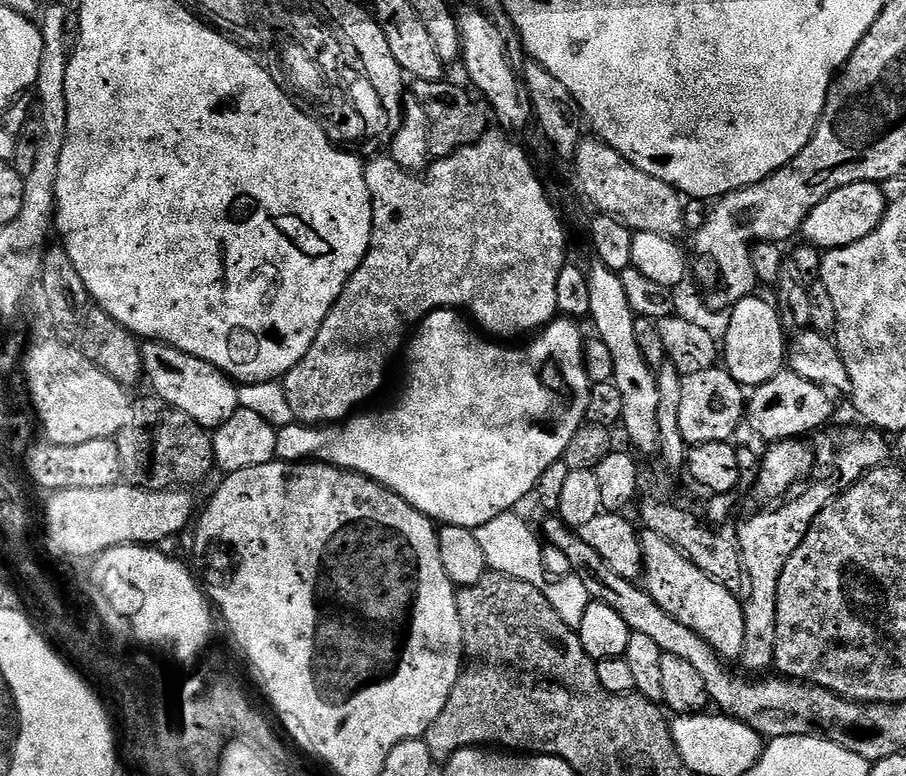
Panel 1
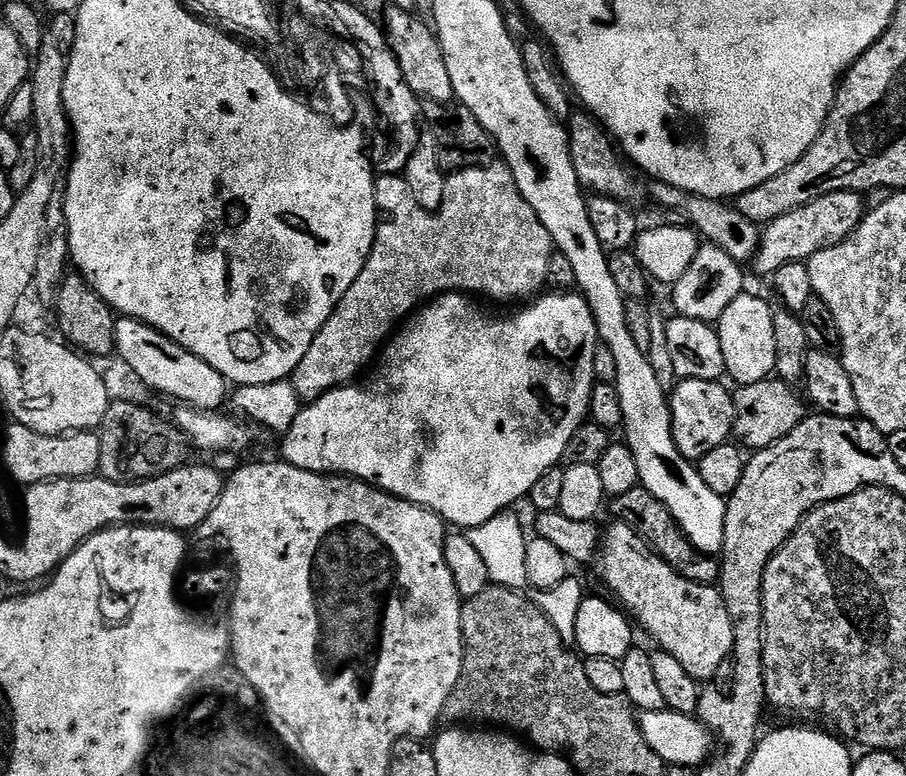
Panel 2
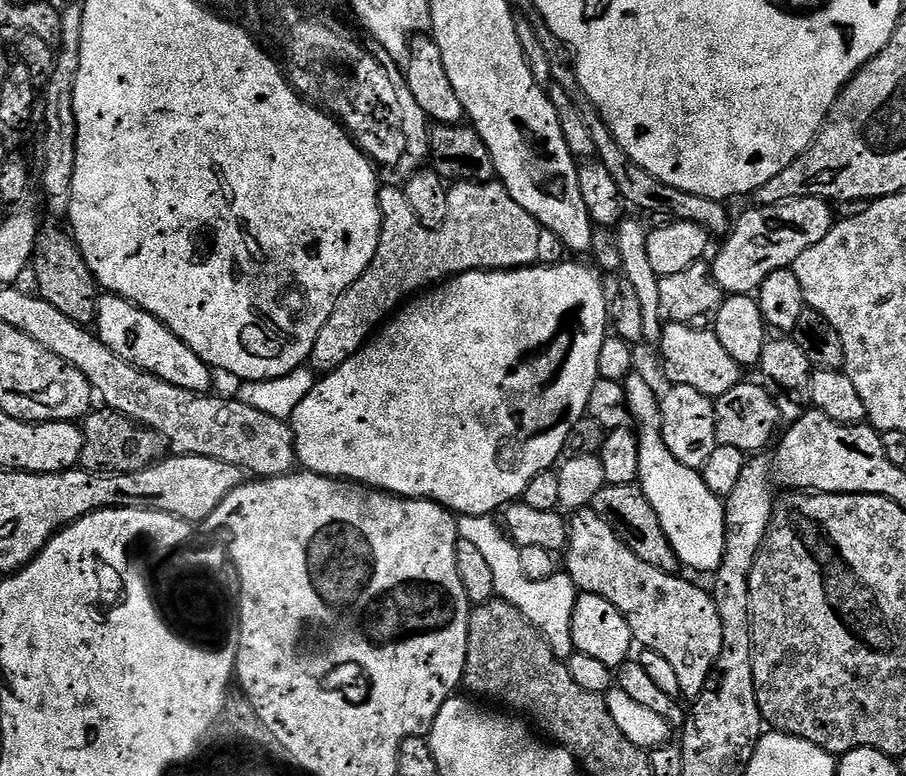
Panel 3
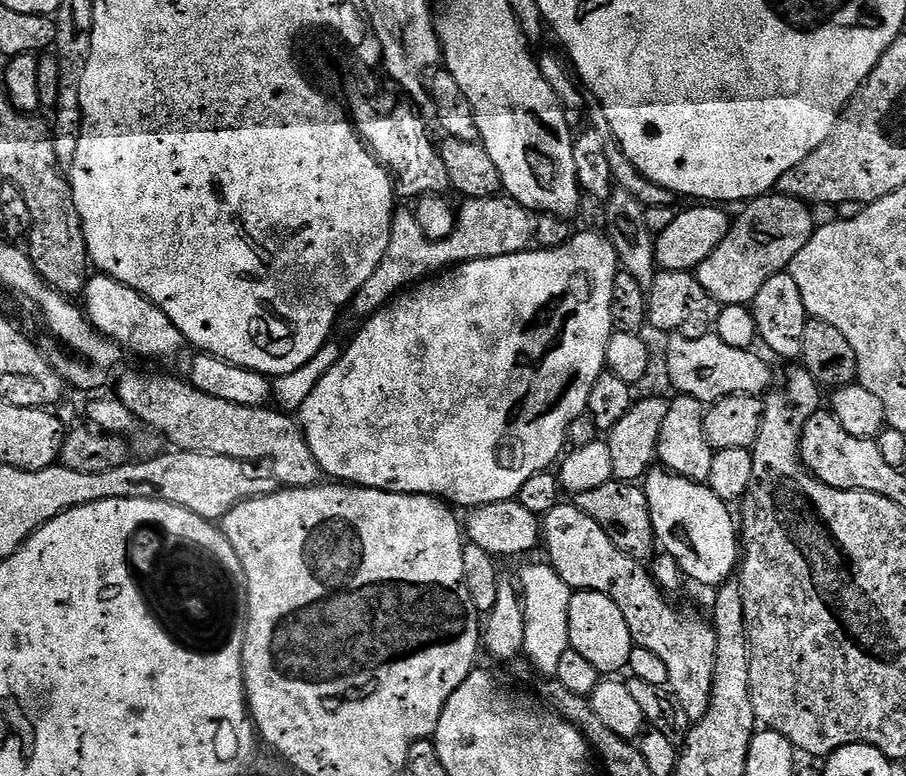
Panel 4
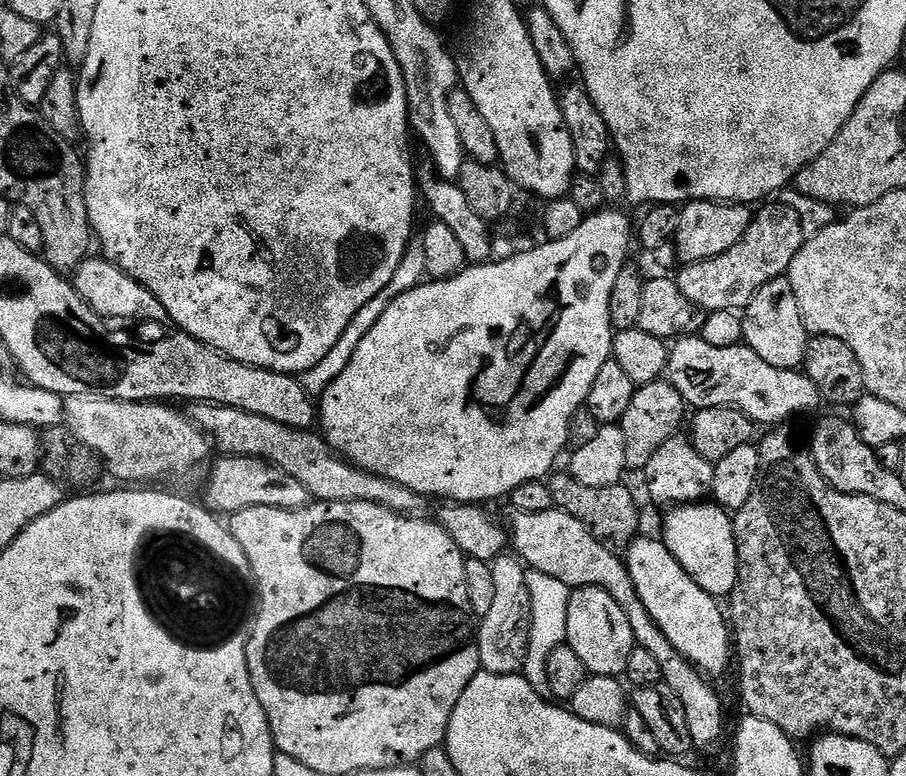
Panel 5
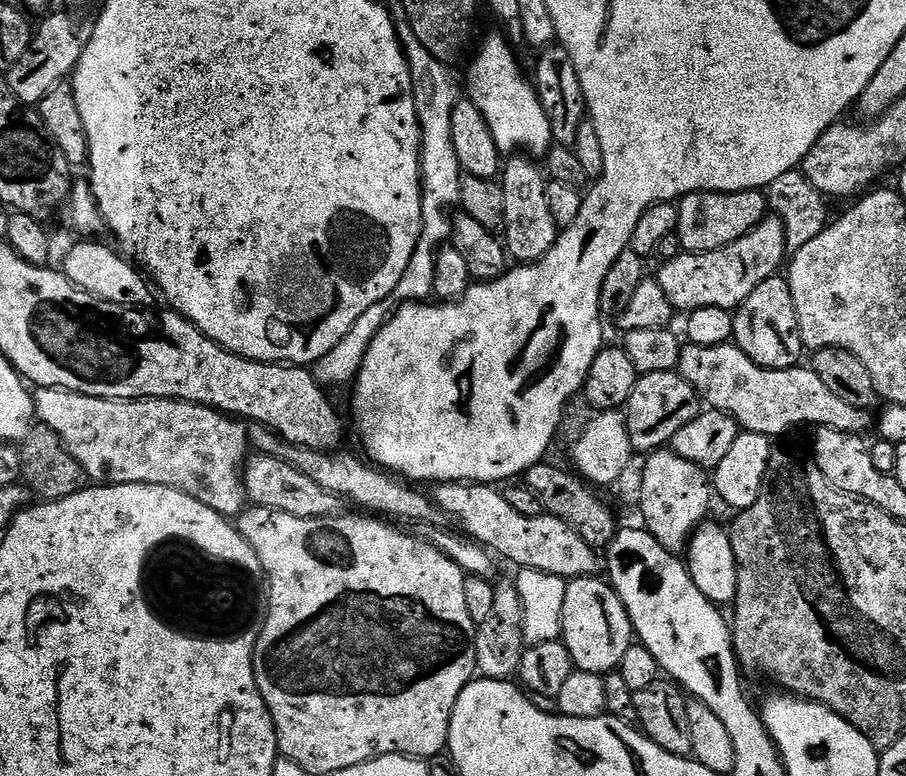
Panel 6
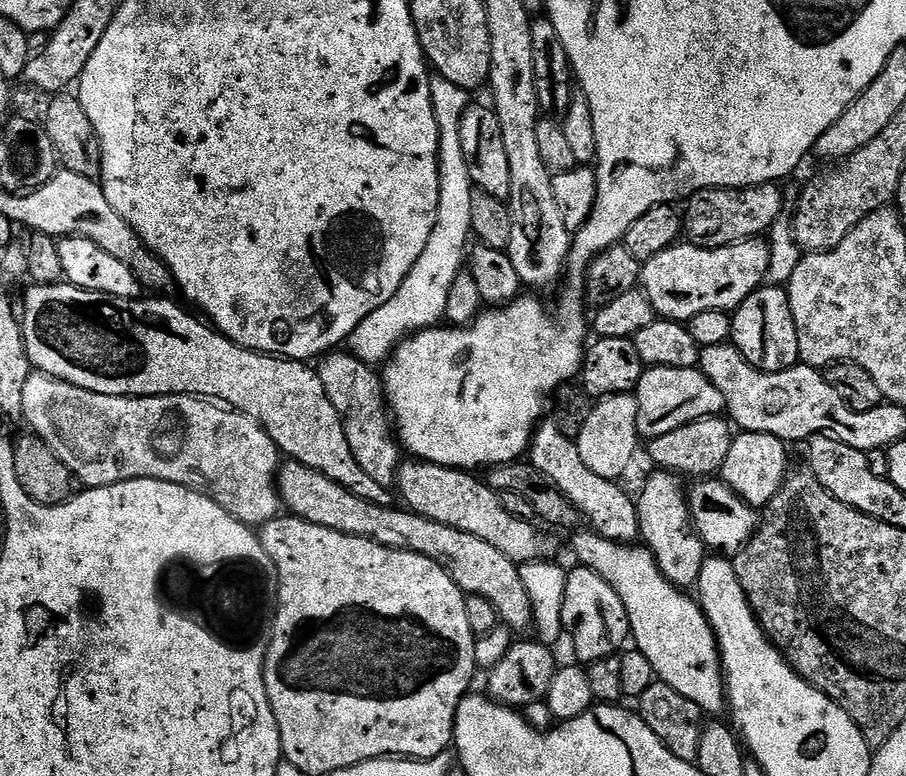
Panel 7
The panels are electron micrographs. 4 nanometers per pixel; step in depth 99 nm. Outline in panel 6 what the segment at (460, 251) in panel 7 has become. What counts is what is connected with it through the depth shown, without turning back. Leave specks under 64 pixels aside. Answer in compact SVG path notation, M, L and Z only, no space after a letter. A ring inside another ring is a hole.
M400 18L396 20L396 32L400 42L404 45L404 57L408 60L414 98L416 99L416 113L420 123L420 189L424 191L422 198L422 234L414 254L410 258L410 266L406 266L406 274L402 274L402 282L382 302L370 306L354 326L350 326L350 334L330 350L316 363L311 365L310 371L321 388L333 390L339 384L349 385L355 381L358 370L366 358L366 350L370 342L382 330L384 323L389 320L398 307L398 302L424 302L434 292L434 266L436 254L449 243L452 235L452 216L450 213L460 203L460 178L462 165L458 151L458 141L452 132L452 121L457 119L456 112L456 80L452 77L452 68L443 64L412 32L408 21Z

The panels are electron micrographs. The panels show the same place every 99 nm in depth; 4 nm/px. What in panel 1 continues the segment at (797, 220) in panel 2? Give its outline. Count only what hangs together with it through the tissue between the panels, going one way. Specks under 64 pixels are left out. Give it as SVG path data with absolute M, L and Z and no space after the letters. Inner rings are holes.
M854 182L850 186L842 186L834 190L804 220L802 236L815 248L827 250L830 248L845 248L854 242L862 242L866 234L874 234L874 230L882 222L884 211L888 209L889 202L883 197L879 183Z

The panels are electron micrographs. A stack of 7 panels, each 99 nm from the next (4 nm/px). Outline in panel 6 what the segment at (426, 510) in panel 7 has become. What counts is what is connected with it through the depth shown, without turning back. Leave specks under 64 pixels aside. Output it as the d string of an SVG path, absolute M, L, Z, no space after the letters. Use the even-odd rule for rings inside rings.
M437 484L434 499L449 521L456 523L457 520L471 539L484 545L499 559L501 556L516 564L517 569L542 570L567 581L577 580L579 576L591 576L597 571L597 553L583 540L582 534L574 534L566 522L547 514L534 518L518 514L518 510L506 502L499 487L491 484Z

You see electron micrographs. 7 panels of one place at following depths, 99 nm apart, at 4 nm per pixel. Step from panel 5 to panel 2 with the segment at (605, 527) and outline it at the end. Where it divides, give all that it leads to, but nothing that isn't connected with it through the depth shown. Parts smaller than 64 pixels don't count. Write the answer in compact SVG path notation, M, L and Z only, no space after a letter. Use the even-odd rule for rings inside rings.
M638 486L627 494L615 497L611 504L613 517L626 521L634 529L636 535L642 537L667 564L674 566L678 574L682 574L682 578L690 578L699 584L710 585L715 585L719 581L719 559L715 555L698 551L688 541L686 534L678 526L678 522L674 522L670 510L666 510L666 506L662 506L662 502L658 502L658 498L650 494L650 490Z

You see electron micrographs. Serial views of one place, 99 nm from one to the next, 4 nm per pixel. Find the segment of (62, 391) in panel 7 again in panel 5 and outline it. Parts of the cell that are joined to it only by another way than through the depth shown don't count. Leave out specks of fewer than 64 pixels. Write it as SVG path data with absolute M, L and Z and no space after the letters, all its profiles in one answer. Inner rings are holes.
M74 394L67 397L64 401L64 415L66 417L67 427L84 443L86 446L90 446L90 450L100 459L104 459L104 464L108 467L108 472L116 480L125 480L125 485L128 486L144 486L147 480L180 480L183 476L188 476L191 472L196 472L204 463L207 465L208 460L208 448L210 449L210 441L187 415L184 416L180 412L175 412L175 407L169 406L164 402L137 402L134 400L111 400L105 396L95 396L94 394Z

